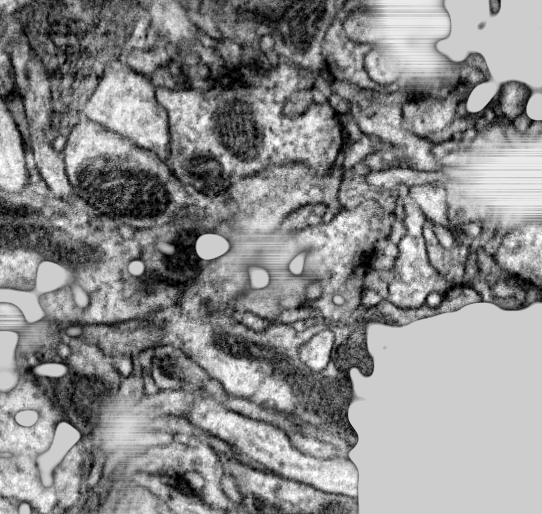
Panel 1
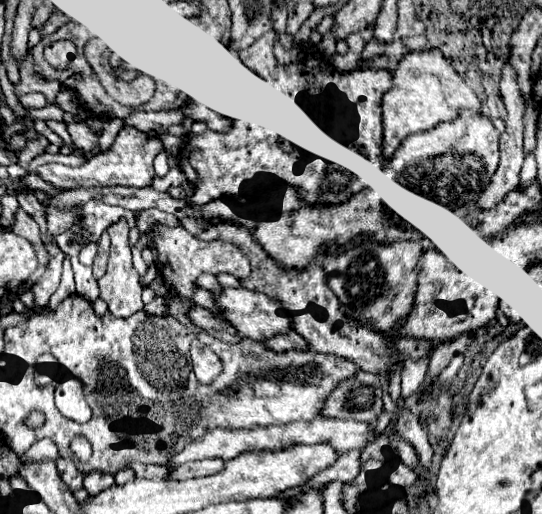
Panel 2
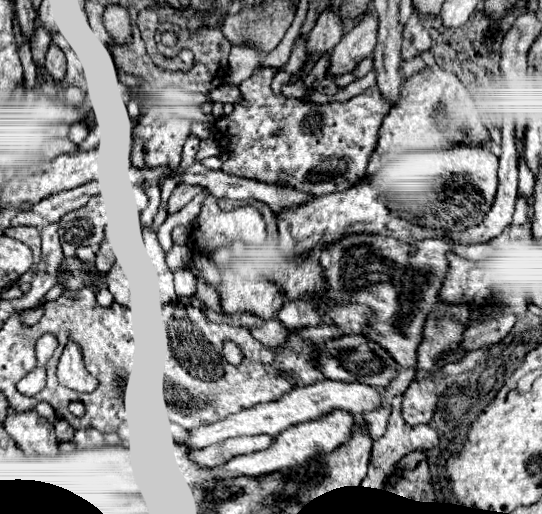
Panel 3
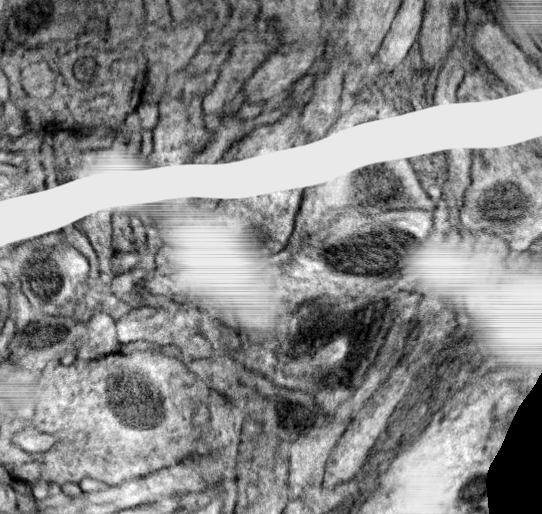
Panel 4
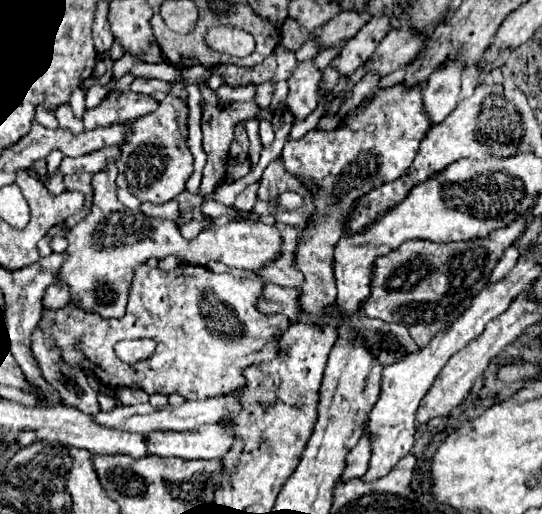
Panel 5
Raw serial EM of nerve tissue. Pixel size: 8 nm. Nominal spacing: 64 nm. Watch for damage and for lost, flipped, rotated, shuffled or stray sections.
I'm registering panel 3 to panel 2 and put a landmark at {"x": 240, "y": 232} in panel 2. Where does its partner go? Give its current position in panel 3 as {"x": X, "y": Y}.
{"x": 259, "y": 199}

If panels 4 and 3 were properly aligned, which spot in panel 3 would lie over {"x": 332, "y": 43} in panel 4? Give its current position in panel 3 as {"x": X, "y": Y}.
{"x": 386, "y": 23}

